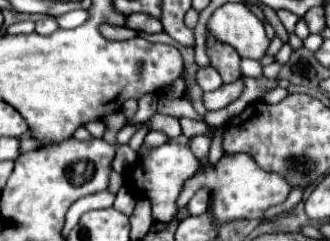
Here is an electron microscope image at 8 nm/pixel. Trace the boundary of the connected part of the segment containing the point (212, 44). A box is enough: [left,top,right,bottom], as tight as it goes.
[206,32,240,82]

